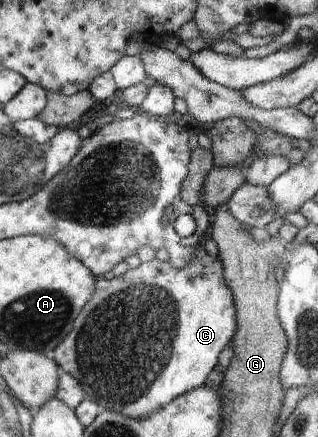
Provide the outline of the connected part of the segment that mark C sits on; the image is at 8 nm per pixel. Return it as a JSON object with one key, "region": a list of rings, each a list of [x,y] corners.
{"region":[[[201,245],[195,252],[194,258],[189,262],[189,265],[182,268],[176,268],[170,260],[164,262],[155,257],[152,260],[141,262],[137,268],[130,268],[121,277],[117,276],[110,280],[104,277],[96,278],[93,295],[82,307],[79,317],[75,319],[73,331],[70,331],[67,337],[55,349],[52,349],[50,356],[59,365],[60,370],[67,372],[81,384],[83,391],[86,393],[85,397],[90,397],[92,400],[97,401],[105,410],[113,410],[137,419],[154,414],[182,393],[187,393],[192,389],[207,385],[209,373],[217,365],[222,349],[227,345],[231,345],[236,329],[236,307],[231,290],[224,281],[221,260],[217,256],[209,255],[203,245]]]}

